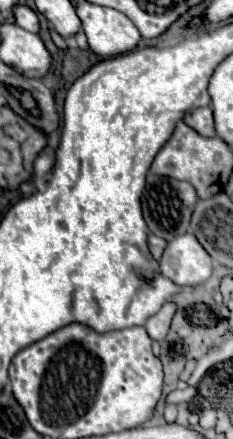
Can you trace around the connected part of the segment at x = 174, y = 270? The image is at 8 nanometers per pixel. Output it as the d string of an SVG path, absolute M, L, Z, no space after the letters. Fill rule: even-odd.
M187 232L167 244L159 260L159 270L177 286L197 286L211 276L213 262L195 236Z

